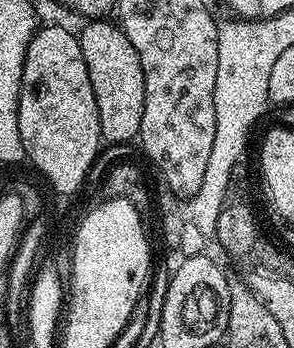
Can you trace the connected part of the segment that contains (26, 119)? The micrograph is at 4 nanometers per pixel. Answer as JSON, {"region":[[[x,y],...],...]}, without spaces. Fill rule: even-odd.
{"region":[[[42,26],[33,35],[25,54],[17,116],[19,137],[25,139],[29,154],[41,164],[37,175],[45,171],[62,191],[82,186],[97,159],[97,150],[103,147],[103,140],[99,129],[99,105],[95,105],[95,89],[91,89],[91,77],[87,73],[87,61],[83,61],[81,40],[74,32],[72,35],[65,27]]]}

